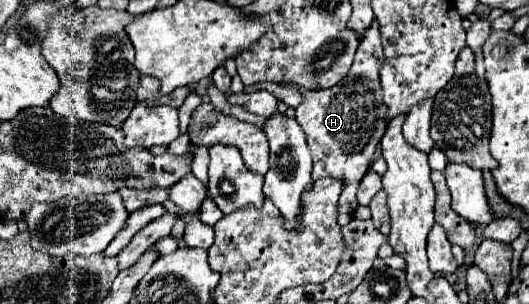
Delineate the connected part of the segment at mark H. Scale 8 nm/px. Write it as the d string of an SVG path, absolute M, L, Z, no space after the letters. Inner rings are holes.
M374 19L374 25L366 29L360 39L356 59L350 67L350 73L332 89L324 91L304 91L304 103L296 107L296 121L306 133L308 147L312 151L312 177L342 177L346 189L338 201L338 211L352 215L358 207L358 185L370 167L370 159L386 131L386 105L382 101L380 89L380 69L382 69L382 43L380 43L380 25Z

